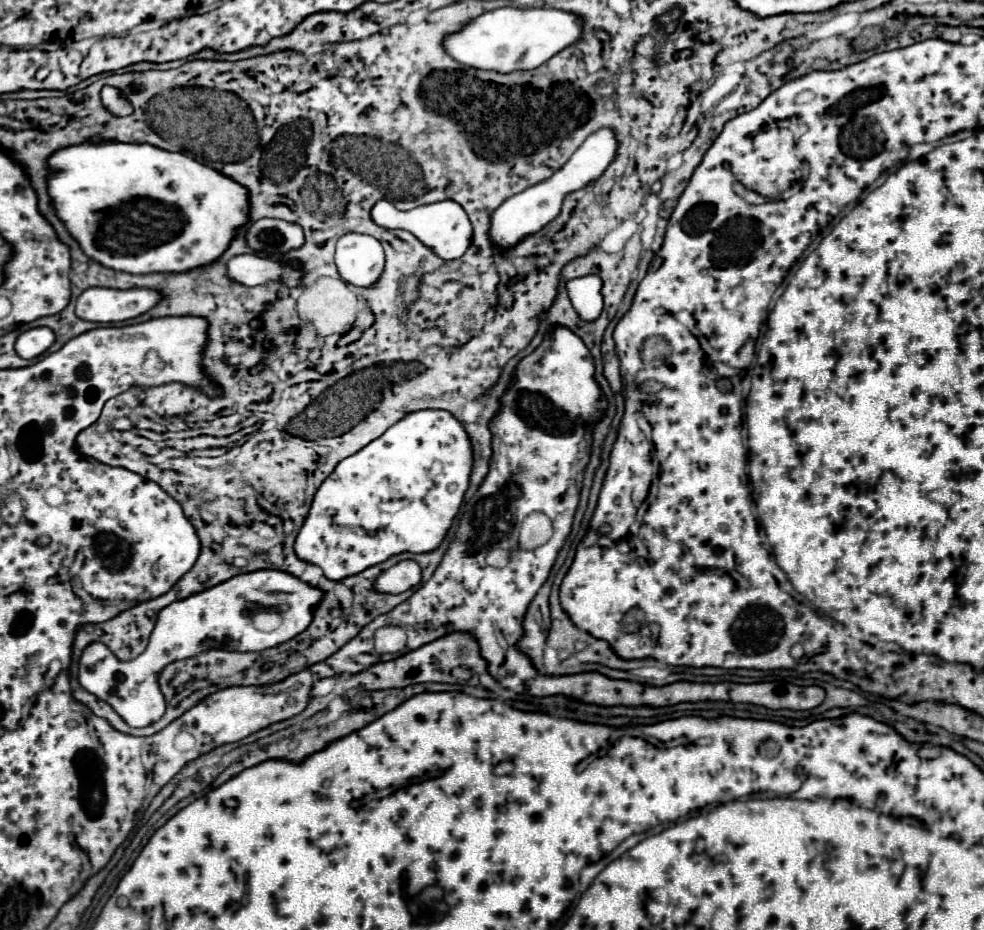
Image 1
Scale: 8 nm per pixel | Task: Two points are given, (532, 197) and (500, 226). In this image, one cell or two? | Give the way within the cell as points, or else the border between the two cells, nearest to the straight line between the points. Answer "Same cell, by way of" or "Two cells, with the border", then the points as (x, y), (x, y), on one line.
Same cell, by way of (517, 213)

